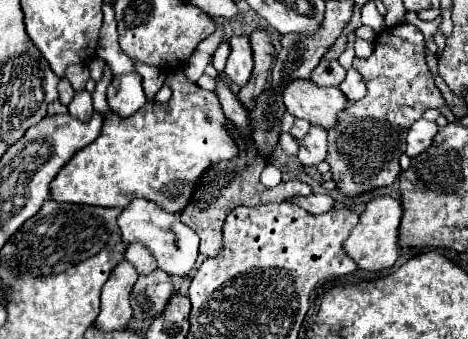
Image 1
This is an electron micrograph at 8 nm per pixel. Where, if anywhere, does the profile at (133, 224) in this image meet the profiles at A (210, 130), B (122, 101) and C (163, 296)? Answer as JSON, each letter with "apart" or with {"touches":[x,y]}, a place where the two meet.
{"A":{"touches":[153,202]},"B":"apart","C":{"touches":[163,271]}}

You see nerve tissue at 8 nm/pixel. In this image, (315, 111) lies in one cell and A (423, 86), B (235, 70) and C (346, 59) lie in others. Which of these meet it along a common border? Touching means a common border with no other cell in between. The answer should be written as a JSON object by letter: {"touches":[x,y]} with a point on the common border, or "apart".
{"A":{"touches":[338,118]},"B":"apart","C":"apart"}

